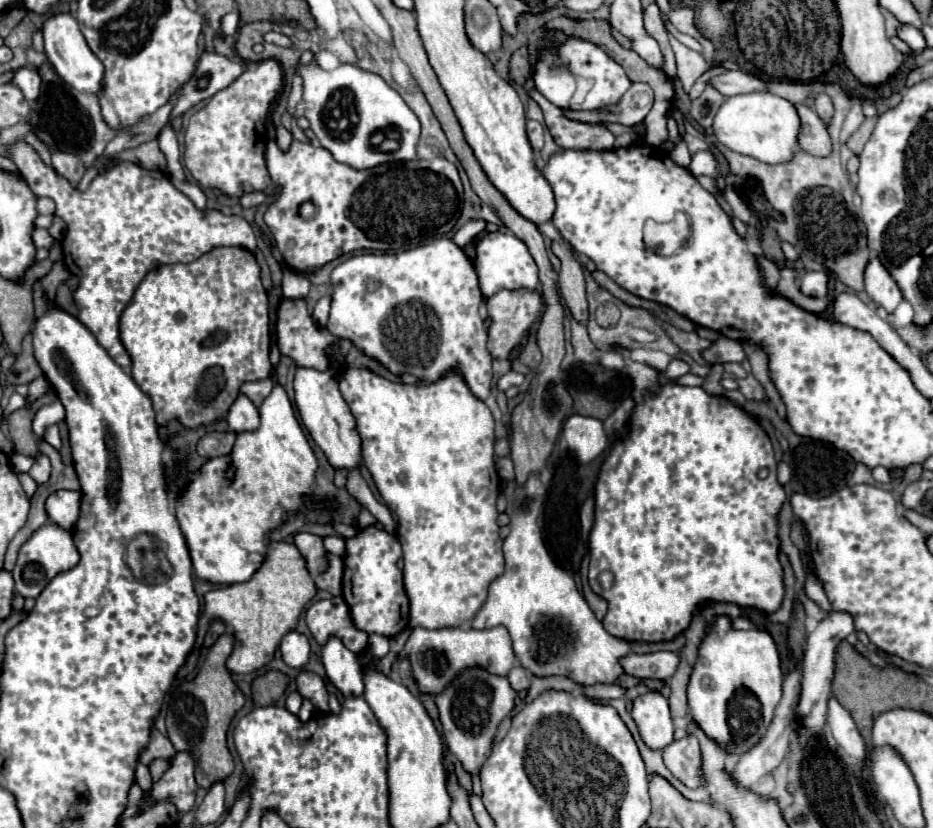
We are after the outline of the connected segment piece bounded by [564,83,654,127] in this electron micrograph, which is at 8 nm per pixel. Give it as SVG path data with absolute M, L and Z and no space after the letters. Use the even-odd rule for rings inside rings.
M632 83L632 87L622 95L616 105L596 109L596 111L564 111L566 119L576 119L580 123L620 123L634 127L642 123L652 109L654 91L646 83Z

